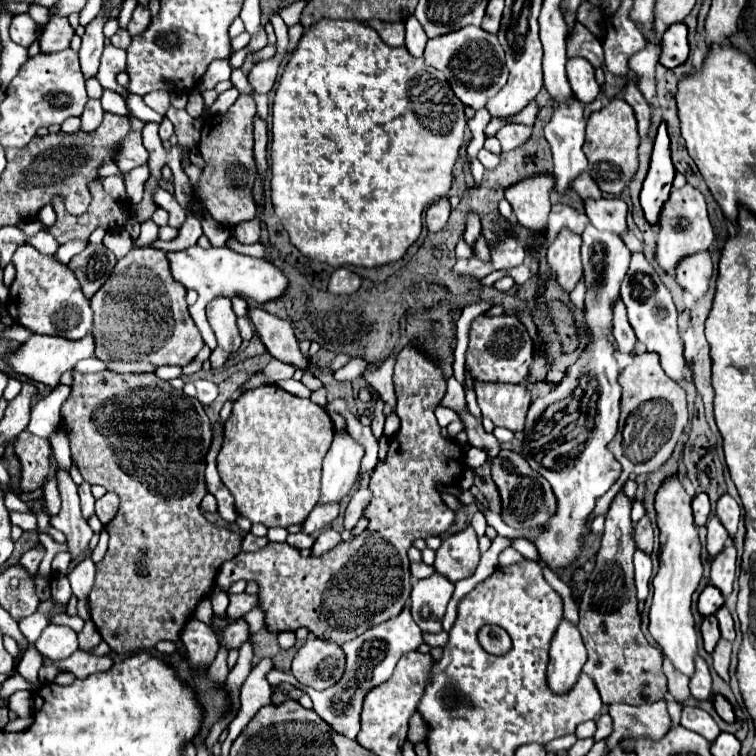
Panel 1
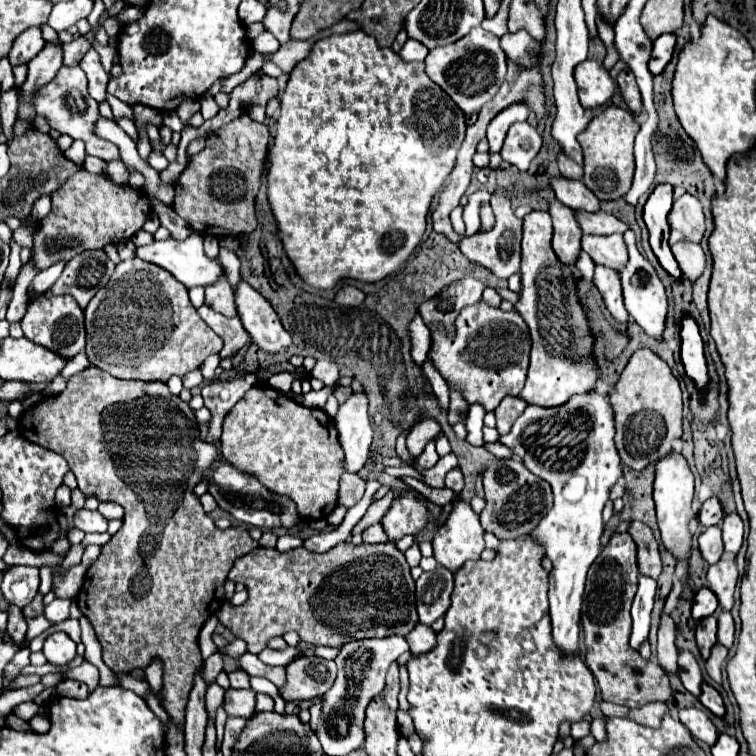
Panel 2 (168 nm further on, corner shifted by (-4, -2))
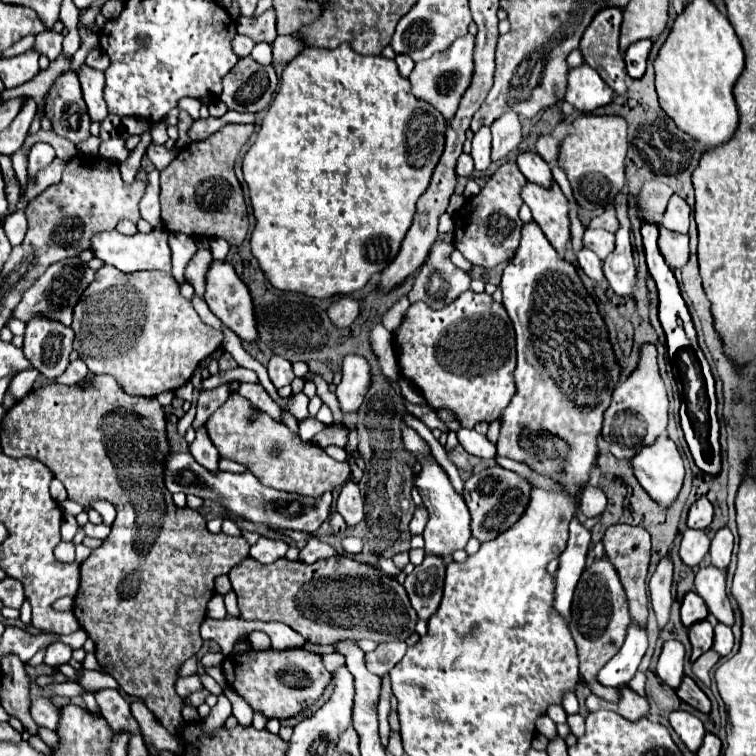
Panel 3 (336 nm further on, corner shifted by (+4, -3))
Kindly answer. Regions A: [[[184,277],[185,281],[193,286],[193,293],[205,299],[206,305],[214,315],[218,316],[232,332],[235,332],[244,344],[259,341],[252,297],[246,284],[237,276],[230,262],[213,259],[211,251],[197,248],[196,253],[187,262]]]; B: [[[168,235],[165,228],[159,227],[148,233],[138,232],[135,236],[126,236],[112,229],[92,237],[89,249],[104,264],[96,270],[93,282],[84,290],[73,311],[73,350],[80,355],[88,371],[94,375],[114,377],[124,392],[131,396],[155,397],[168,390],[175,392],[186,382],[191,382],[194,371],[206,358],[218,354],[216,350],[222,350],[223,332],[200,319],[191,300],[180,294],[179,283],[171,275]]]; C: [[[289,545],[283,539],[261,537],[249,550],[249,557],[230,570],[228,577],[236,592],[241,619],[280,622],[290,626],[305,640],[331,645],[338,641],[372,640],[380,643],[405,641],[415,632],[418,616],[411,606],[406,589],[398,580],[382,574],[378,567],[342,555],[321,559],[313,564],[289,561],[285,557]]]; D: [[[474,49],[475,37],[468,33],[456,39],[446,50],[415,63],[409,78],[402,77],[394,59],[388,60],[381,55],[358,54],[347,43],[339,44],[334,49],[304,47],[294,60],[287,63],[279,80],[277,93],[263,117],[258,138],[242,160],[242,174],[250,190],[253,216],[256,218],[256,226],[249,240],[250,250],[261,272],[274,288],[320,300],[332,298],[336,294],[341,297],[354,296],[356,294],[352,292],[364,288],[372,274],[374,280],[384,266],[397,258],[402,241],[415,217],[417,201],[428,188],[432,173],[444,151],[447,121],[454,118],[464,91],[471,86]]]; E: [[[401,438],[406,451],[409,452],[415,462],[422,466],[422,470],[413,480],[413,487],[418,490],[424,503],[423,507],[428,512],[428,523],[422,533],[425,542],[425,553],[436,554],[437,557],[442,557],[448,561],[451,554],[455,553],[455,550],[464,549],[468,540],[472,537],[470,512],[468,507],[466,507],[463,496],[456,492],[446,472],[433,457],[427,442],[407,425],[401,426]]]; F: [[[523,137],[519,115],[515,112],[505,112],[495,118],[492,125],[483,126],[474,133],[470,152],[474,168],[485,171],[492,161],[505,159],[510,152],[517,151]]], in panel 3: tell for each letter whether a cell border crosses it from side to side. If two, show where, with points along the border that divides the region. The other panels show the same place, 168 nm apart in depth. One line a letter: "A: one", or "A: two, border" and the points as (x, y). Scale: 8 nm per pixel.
A: two, border (212, 258), (204, 281), (204, 298)
B: two, border (104, 264), (113, 265), (125, 273), (161, 269), (170, 274)
C: two, border (249, 557), (251, 556), (263, 564), (270, 563), (279, 557), (284, 557)
D: two, border (407, 78), (411, 92), (417, 98), (434, 107), (446, 121)
E: one
F: two, border (489, 126), (491, 137), (489, 157), (492, 160)

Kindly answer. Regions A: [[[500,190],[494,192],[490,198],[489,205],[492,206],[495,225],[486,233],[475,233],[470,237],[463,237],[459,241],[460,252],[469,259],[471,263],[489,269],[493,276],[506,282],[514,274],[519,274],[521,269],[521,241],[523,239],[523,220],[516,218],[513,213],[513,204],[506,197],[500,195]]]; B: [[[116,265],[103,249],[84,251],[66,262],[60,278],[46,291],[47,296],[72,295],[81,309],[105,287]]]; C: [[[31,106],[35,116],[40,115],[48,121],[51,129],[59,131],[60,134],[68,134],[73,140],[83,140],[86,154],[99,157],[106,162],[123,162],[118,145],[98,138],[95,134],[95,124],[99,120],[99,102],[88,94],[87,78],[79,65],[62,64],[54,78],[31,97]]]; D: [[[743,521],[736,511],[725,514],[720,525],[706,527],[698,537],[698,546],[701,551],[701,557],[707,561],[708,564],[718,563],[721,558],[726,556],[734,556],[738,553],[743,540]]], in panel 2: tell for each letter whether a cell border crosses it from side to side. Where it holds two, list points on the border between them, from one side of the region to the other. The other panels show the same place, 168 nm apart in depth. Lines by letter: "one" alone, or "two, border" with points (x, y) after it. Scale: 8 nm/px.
A: one
B: one
C: one
D: two, border (720, 525), (722, 540), (725, 554)

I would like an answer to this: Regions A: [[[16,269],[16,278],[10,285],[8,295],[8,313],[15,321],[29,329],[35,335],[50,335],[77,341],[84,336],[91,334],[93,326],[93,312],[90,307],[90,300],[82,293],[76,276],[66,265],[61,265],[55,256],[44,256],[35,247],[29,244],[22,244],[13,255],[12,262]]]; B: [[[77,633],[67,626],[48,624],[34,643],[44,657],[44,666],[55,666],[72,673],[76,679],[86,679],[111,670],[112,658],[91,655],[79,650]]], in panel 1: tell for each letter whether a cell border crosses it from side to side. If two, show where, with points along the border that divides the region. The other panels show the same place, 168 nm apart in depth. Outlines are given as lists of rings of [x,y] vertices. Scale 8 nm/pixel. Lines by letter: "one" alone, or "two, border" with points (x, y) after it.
A: one
B: two, border (78, 650), (76, 649), (66, 658), (59, 661), (54, 662), (50, 658), (44, 658)

